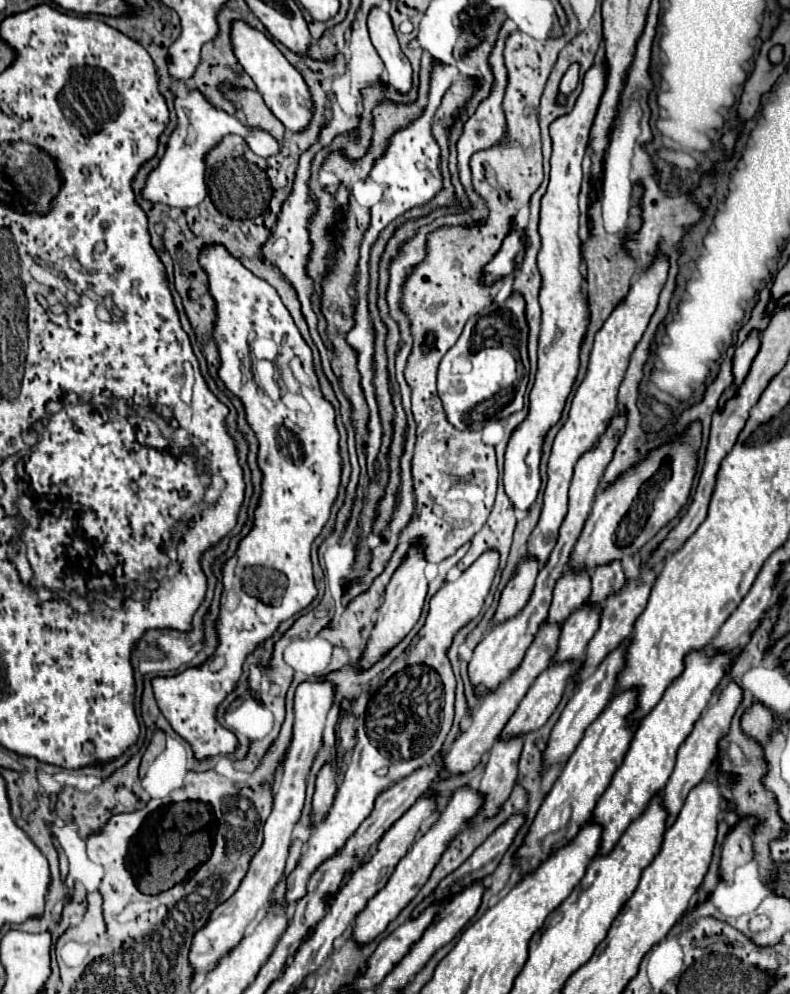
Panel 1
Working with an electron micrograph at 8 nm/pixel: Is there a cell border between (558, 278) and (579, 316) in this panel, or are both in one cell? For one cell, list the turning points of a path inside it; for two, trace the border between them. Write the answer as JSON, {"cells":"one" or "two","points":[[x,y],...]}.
{"cells":"one","points":[[576,314]]}

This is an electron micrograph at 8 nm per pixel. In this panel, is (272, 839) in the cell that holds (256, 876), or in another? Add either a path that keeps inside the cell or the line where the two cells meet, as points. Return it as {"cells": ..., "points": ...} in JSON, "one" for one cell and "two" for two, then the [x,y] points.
{"cells":"one","points":[[269,859]]}

